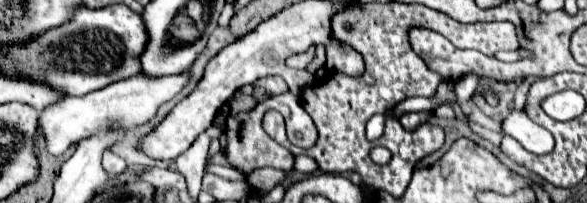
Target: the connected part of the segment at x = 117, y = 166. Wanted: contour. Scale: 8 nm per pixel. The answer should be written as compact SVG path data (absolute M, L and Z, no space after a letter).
M110 150L104 152L102 162L104 162L104 168L106 168L110 174L118 174L118 172L122 172L122 170L126 168L126 162L124 162L120 156L116 156L114 152L110 152Z

